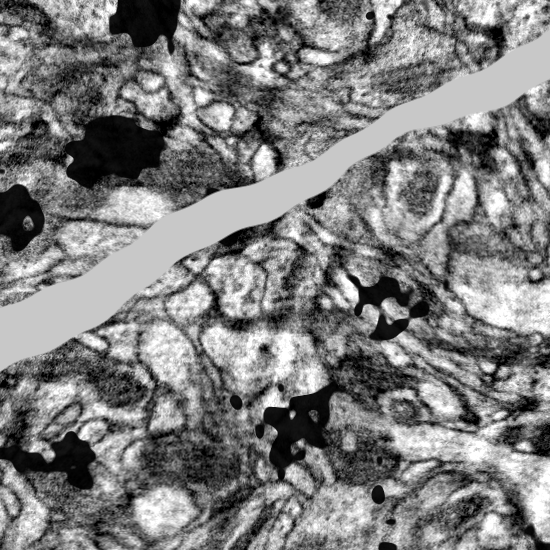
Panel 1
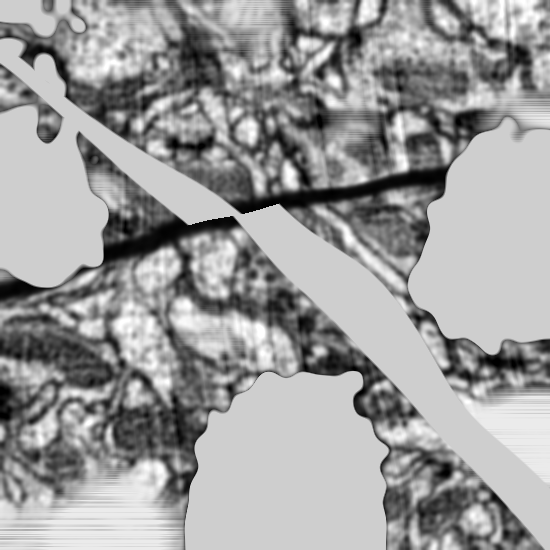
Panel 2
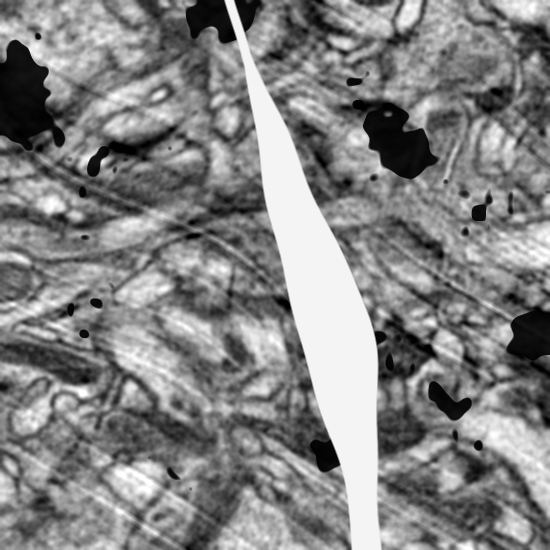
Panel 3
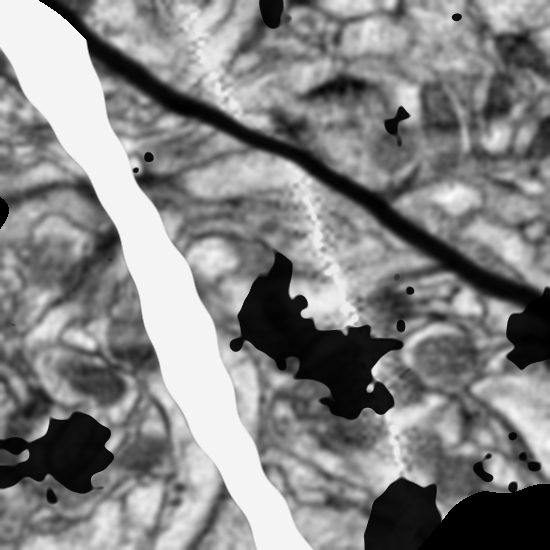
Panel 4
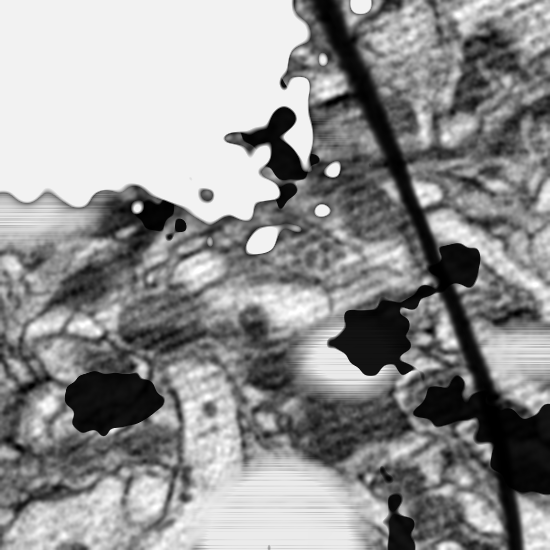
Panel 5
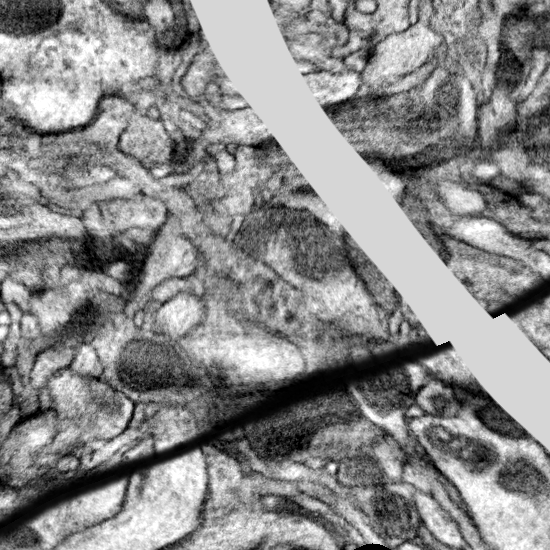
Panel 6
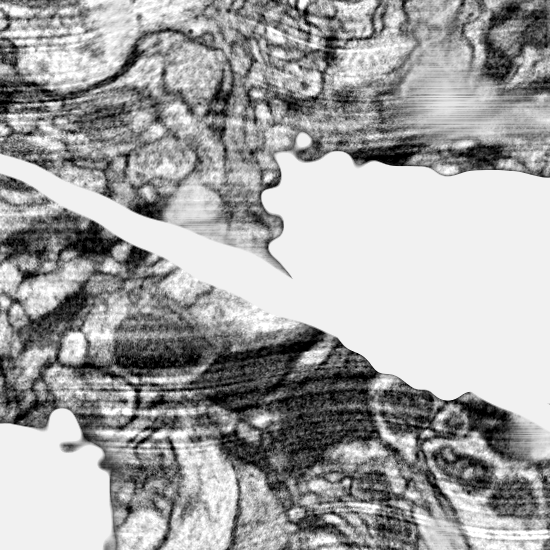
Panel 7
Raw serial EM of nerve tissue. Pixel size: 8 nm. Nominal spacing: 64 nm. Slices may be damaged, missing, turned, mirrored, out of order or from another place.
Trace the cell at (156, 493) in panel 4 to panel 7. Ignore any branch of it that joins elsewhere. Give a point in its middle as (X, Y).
(147, 528)

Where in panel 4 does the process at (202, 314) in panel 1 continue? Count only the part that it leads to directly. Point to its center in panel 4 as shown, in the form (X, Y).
(221, 255)

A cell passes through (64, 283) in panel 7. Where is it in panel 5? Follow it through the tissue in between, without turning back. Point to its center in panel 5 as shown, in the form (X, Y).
(38, 280)

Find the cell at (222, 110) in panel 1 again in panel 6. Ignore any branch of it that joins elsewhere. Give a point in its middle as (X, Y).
(226, 162)

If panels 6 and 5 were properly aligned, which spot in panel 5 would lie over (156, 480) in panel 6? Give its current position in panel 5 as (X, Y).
(198, 479)

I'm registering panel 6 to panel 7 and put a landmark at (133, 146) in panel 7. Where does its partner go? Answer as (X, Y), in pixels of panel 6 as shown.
(102, 197)

